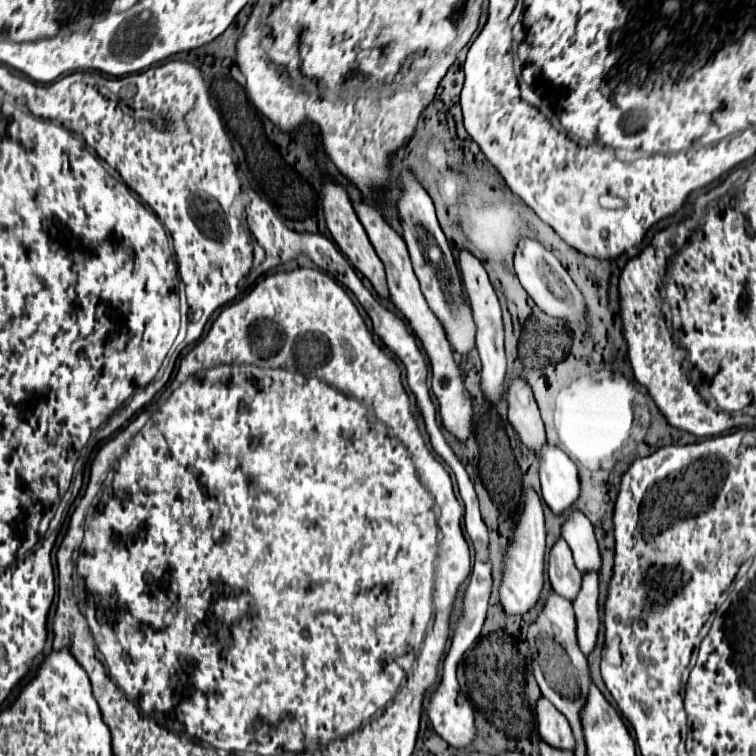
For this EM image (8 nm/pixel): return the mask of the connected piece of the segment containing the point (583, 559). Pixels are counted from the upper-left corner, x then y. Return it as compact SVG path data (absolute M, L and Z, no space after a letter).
M577 509L571 511L571 515L565 519L561 527L561 535L567 541L567 545L573 551L573 559L577 569L583 571L599 571L601 567L601 557L597 549L597 541L593 535L593 525L591 521Z

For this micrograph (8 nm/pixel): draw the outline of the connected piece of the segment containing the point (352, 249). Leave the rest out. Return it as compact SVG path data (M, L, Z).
M321 181L321 185L323 185L323 213L325 213L327 229L331 231L331 237L335 239L335 243L339 245L339 249L347 255L347 259L373 283L373 287L375 287L375 291L379 293L379 297L389 299L383 263L381 263L381 259L377 257L373 245L369 243L363 225L359 223L359 219L357 219L353 207L351 207L351 201L349 201L349 195L347 195L345 187L343 187L339 181Z

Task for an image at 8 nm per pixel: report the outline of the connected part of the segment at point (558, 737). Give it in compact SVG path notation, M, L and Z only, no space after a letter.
M541 697L535 705L537 711L537 729L539 735L553 747L557 749L573 749L573 733L569 729L569 723L565 721L565 717L561 713L557 713L557 709L553 709L553 705L549 705L549 701L545 701L545 697Z

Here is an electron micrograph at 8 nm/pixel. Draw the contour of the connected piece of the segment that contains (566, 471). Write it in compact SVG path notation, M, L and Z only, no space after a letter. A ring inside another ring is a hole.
M551 443L541 447L537 459L545 503L553 513L559 515L569 511L579 497L579 477L575 463Z

